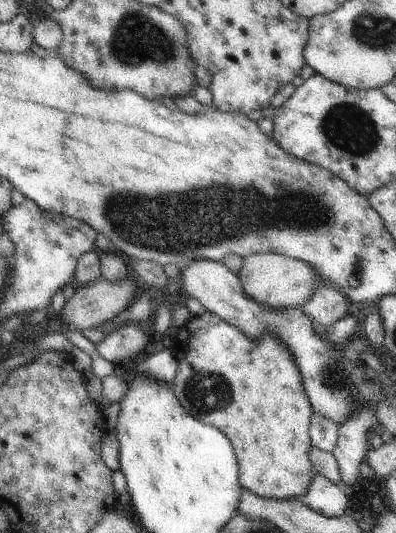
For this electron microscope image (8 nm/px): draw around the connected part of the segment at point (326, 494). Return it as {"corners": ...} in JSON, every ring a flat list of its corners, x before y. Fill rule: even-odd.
{"corners":[[315,475,308,493,301,500,310,505,316,513,326,517,340,517,346,513,348,499,342,486,332,483,324,475]]}

